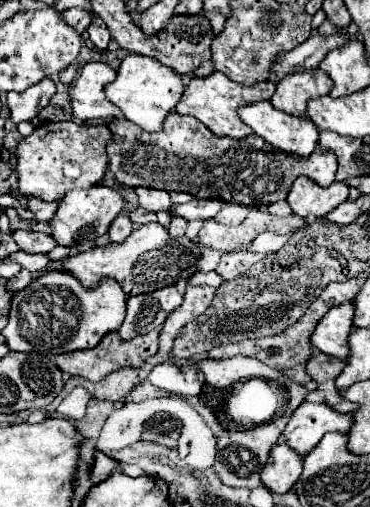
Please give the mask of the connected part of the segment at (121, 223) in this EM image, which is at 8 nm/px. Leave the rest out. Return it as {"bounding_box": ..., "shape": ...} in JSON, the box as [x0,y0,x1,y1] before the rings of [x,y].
{"bounding_box":[109,213,133,243],"shape":[[[121,213],[121,215],[111,223],[111,227],[109,227],[109,237],[111,237],[113,243],[121,243],[121,241],[125,241],[125,239],[129,237],[131,231],[133,231],[133,223],[131,223],[129,215],[127,215],[127,213]]]}

